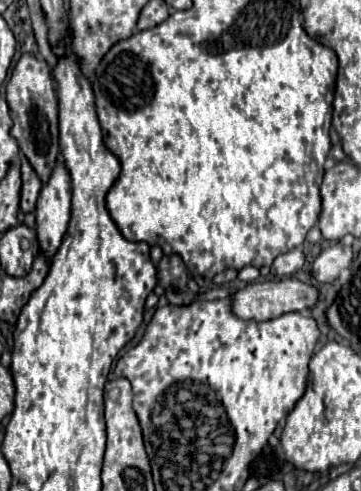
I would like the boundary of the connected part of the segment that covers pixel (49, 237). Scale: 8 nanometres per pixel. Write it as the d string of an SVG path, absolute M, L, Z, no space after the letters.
M57 161L49 183L41 189L35 209L37 237L49 261L61 245L61 237L65 235L65 229L69 225L69 213L71 213L71 179L63 161Z

